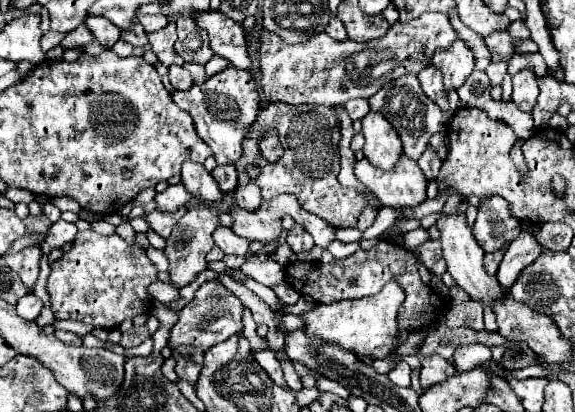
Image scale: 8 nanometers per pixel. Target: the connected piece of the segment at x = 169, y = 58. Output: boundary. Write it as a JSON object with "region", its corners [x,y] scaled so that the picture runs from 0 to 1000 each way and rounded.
{"region":[[[294,53],[287,68],[259,83],[263,121],[273,131],[273,141],[277,141],[287,160],[318,155],[318,141],[301,121],[304,97],[308,97],[308,73],[304,73],[304,58],[301,58],[301,53]]]}

